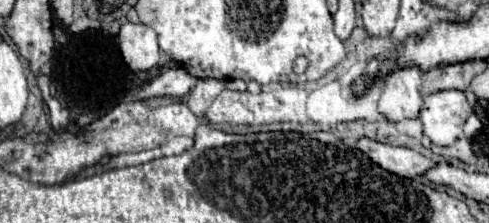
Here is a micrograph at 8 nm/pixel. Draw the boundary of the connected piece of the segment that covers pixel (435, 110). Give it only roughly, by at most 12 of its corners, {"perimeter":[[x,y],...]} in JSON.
{"perimeter":[[463,91],[425,97],[419,119],[435,145],[463,135],[471,105]]}

